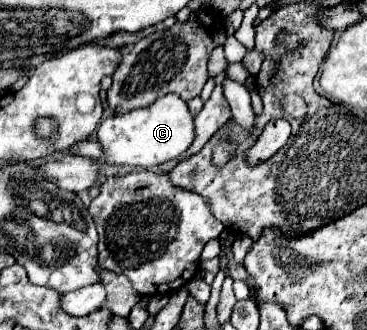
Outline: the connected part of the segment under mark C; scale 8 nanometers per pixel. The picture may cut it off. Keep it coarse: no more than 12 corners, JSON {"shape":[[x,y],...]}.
{"shape":[[176,94],[110,116],[106,162],[150,168],[186,154],[194,116]]}

